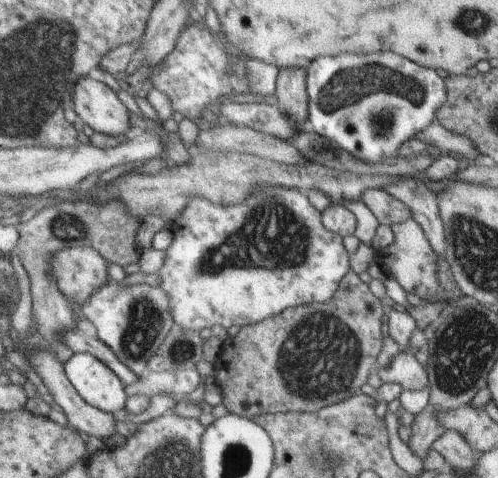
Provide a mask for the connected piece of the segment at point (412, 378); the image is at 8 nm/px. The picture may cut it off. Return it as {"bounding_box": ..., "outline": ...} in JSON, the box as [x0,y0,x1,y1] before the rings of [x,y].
{"bounding_box":[377,353,429,391],"outline":[[[398,353],[389,365],[377,371],[380,381],[399,383],[402,389],[420,391],[429,387],[427,372],[410,354]]]}

